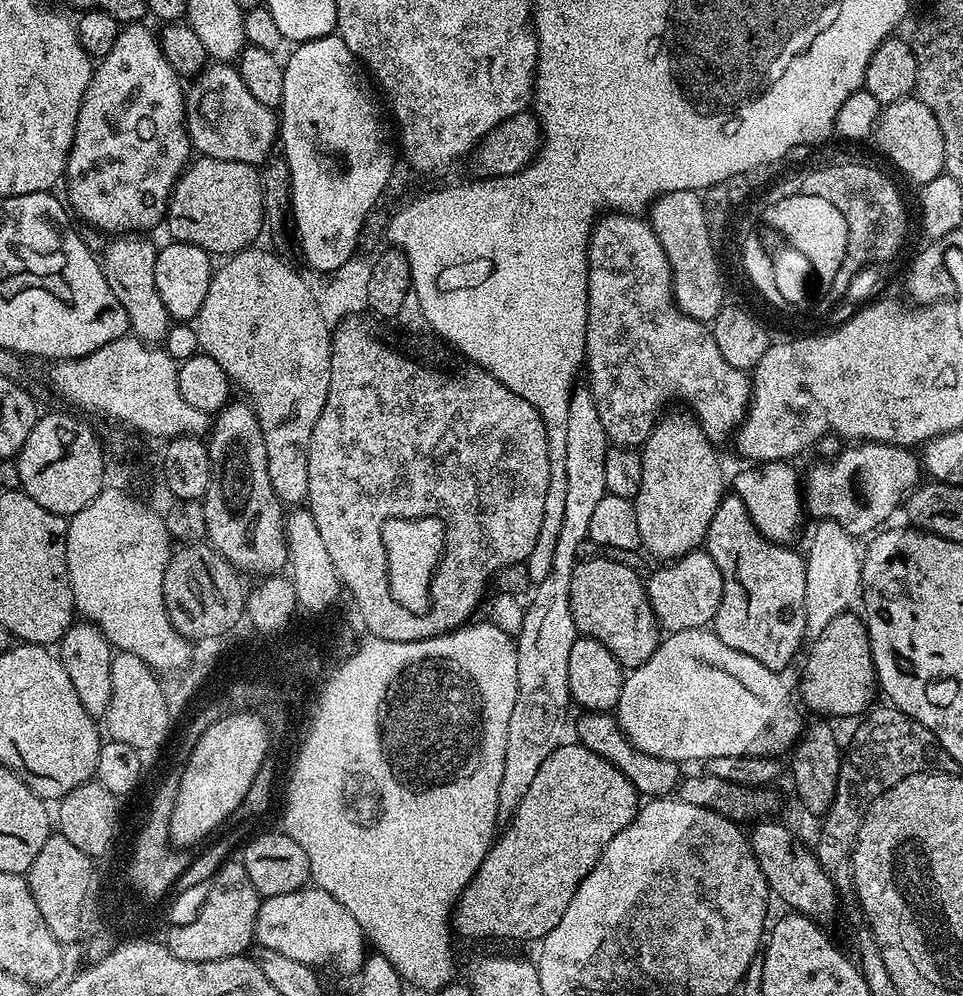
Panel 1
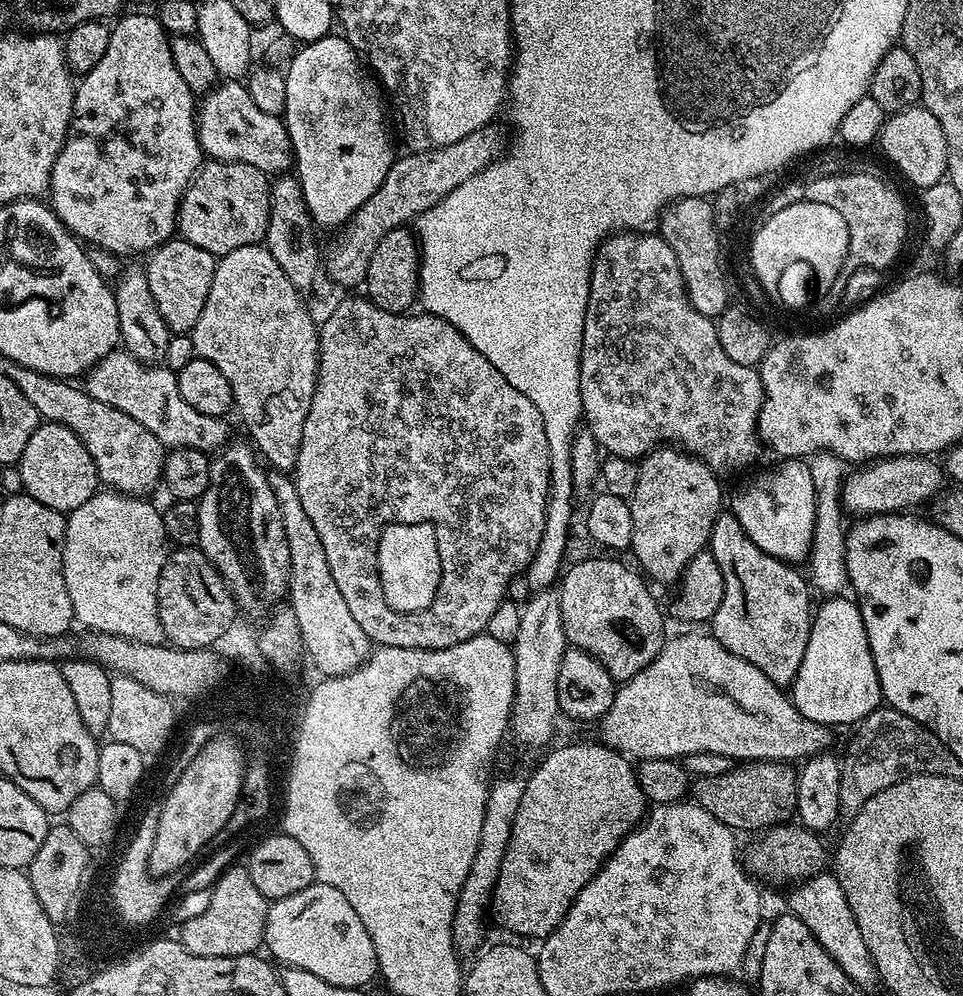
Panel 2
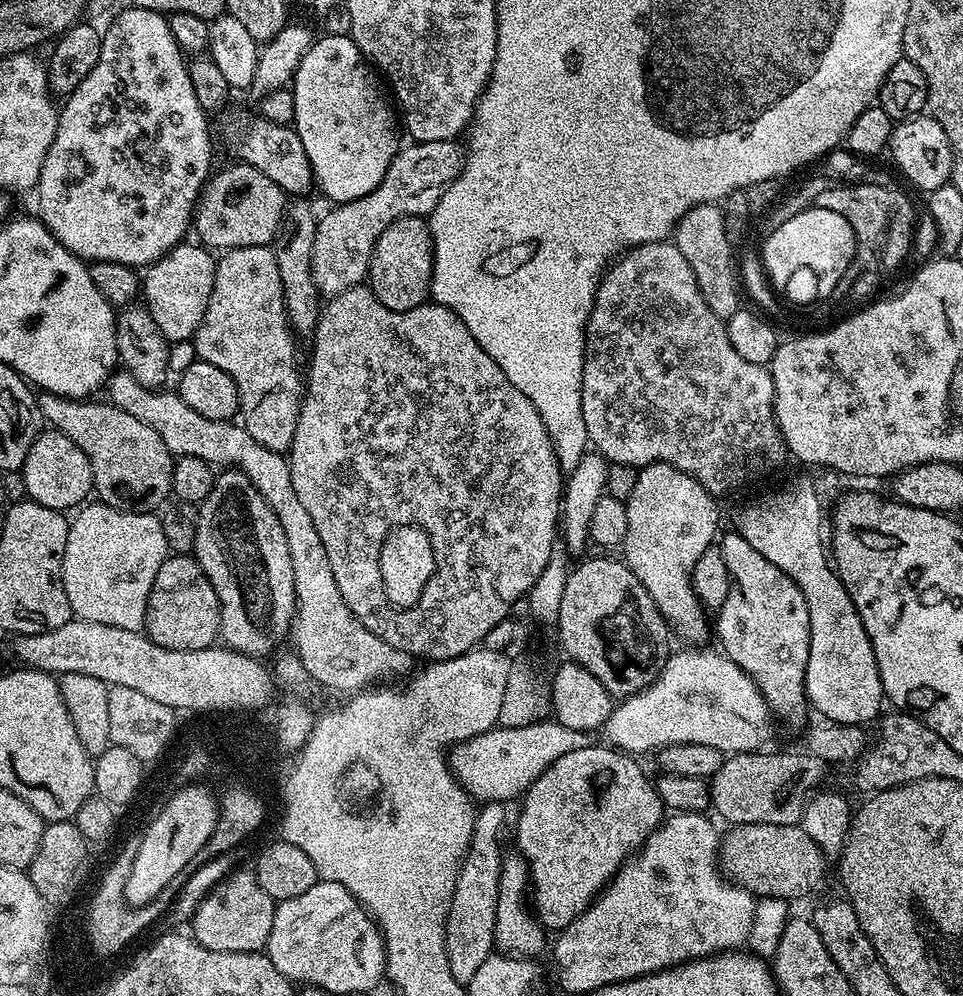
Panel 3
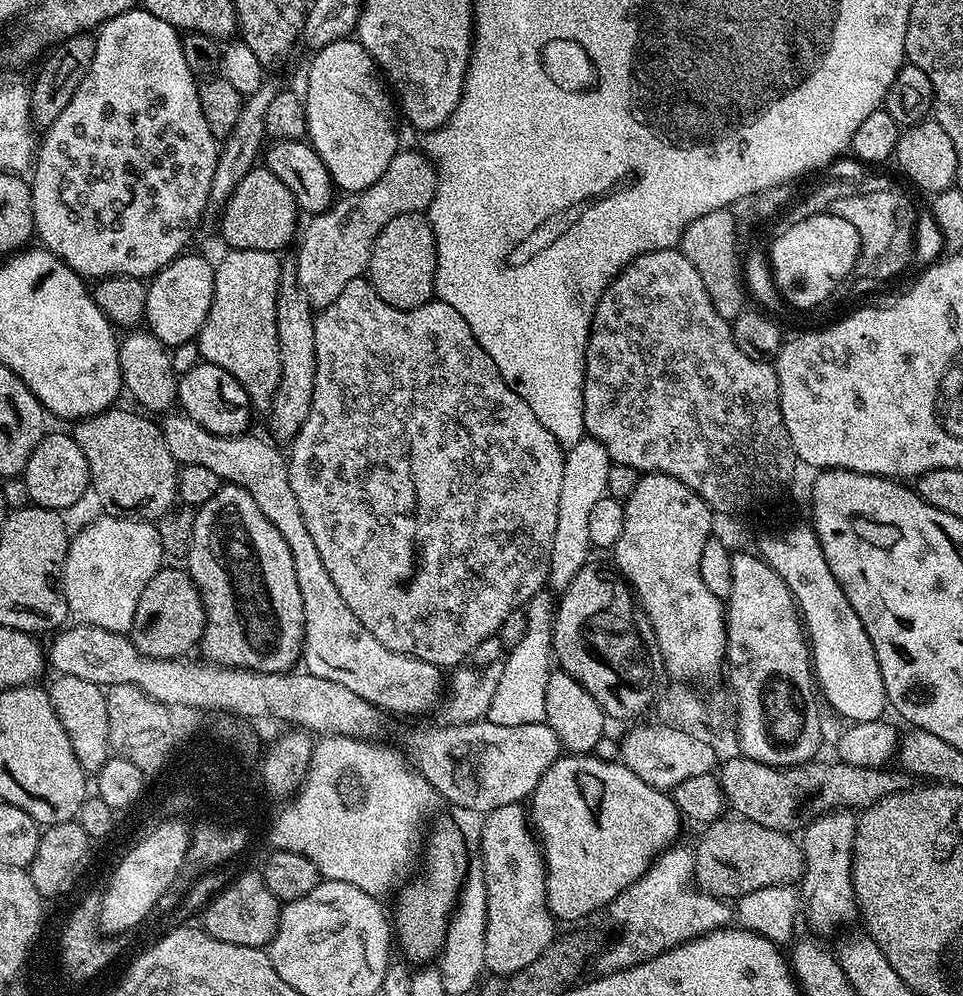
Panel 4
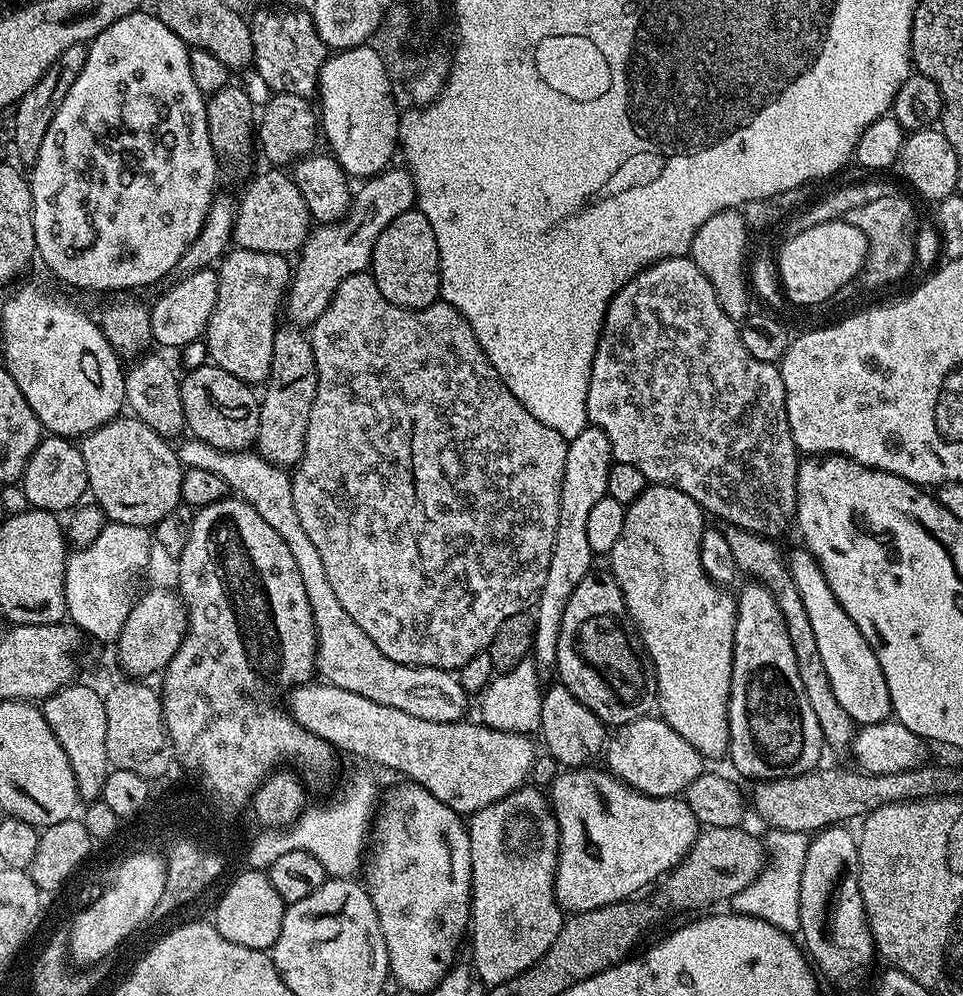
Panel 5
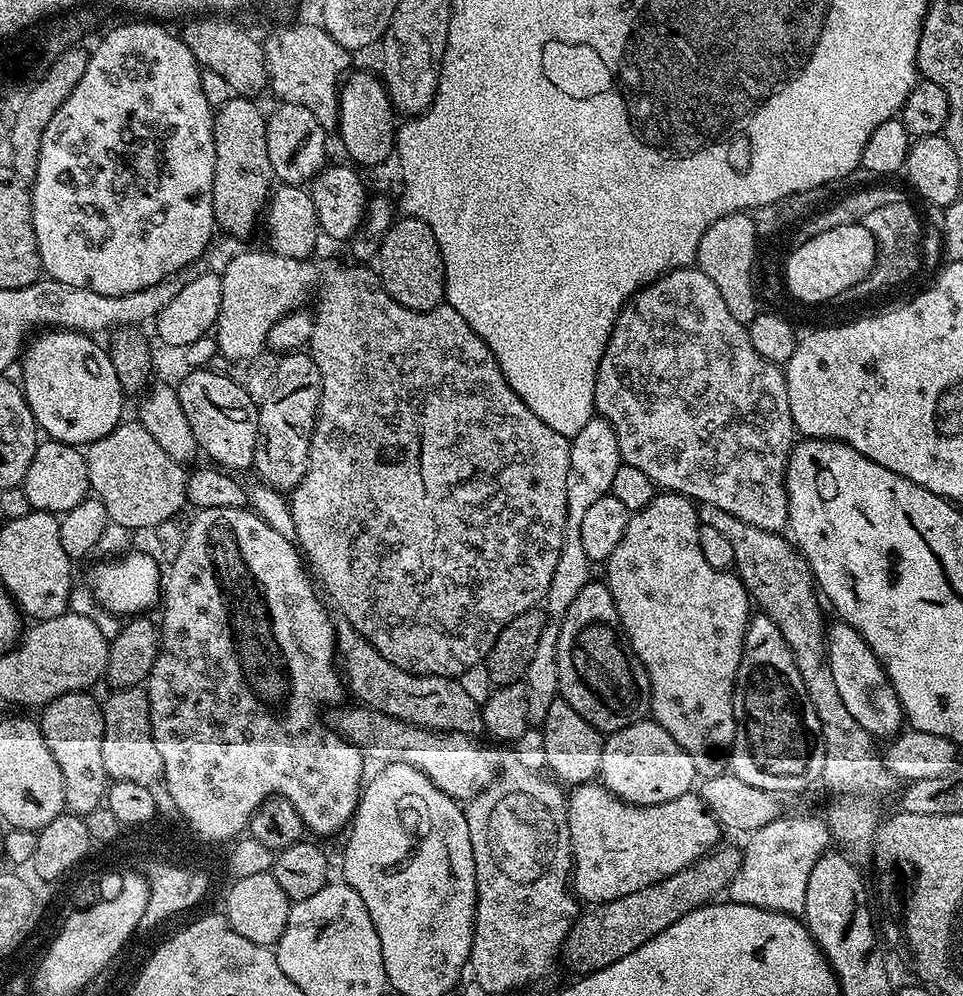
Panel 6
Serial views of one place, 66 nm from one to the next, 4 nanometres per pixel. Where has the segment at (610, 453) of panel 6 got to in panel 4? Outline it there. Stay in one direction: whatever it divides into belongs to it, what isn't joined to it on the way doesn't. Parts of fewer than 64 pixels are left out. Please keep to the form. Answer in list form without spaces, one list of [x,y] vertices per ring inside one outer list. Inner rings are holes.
[[[591,438],[579,440],[573,448],[564,454],[562,470],[562,494],[558,498],[558,530],[554,530],[552,561],[548,571],[548,584],[563,590],[568,583],[590,562],[594,549],[590,542],[590,513],[598,498],[608,495],[610,466],[613,464],[608,456],[606,446]]]

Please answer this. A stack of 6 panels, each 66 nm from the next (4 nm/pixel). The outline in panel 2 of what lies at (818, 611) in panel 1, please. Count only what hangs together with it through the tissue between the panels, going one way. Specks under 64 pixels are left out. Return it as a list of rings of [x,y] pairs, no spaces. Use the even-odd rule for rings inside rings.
[[[816,452],[808,459],[810,466],[810,476],[814,479],[815,490],[815,526],[814,538],[812,539],[812,546],[809,552],[808,578],[811,585],[818,591],[822,592],[821,595],[833,596],[839,595],[845,591],[844,588],[848,584],[848,571],[846,570],[845,562],[845,538],[847,536],[846,523],[844,524],[845,513],[843,511],[843,482],[846,478],[846,464],[835,455],[833,452]]]

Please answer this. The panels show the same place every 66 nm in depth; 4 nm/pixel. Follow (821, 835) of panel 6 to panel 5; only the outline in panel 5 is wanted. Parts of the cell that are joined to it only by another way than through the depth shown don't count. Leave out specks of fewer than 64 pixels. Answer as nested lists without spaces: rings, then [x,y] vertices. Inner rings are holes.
[[[769,829],[764,836],[766,861],[757,879],[732,896],[731,909],[741,916],[756,917],[770,922],[783,932],[799,933],[801,922],[801,880],[802,866],[805,865],[806,850],[809,849],[810,838],[800,831],[782,831]]]

